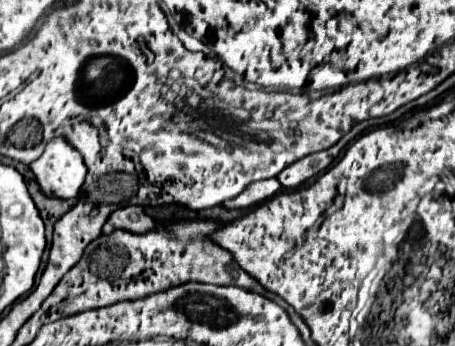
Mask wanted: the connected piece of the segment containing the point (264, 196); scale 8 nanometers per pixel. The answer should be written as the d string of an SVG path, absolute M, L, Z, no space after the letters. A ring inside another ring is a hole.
M269 178L269 180L259 180L249 184L239 196L235 196L233 200L223 202L223 206L227 208L249 208L249 206L257 206L265 200L269 200L275 192L281 190L281 184L277 178Z

